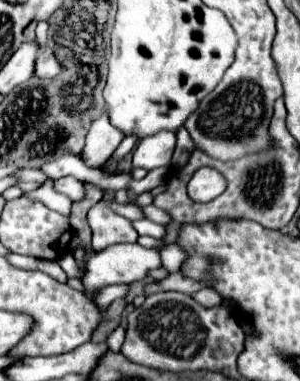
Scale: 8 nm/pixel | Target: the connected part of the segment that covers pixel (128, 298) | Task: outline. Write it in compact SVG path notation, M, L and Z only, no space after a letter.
M148 276L146 280L140 280L140 281L131 283L129 286L128 294L124 297L125 301L127 302L127 306L125 309L129 309L129 303L132 302L134 297L136 297L138 295L145 295L145 293L144 293L145 284L151 283L153 281L155 281L155 280Z

